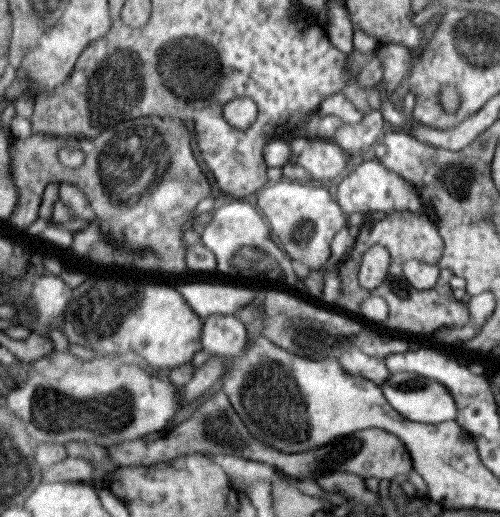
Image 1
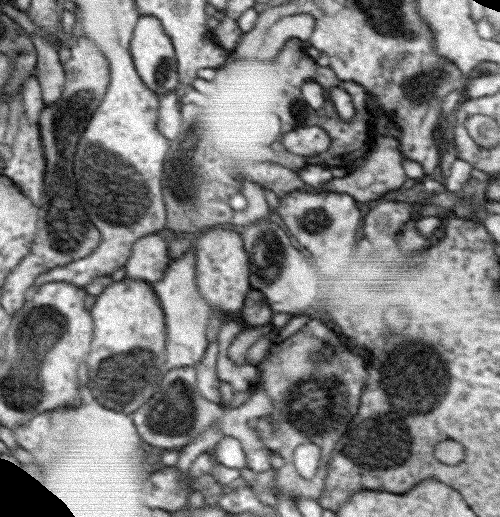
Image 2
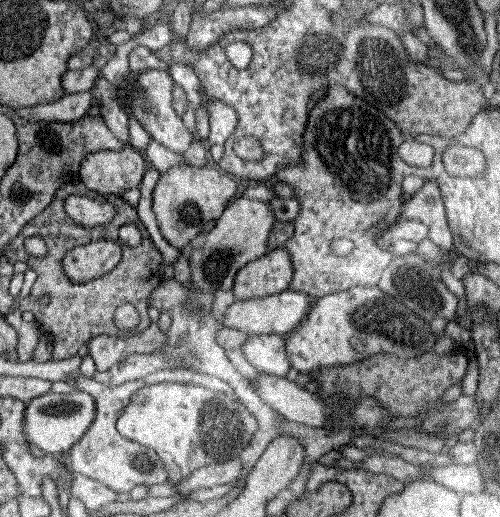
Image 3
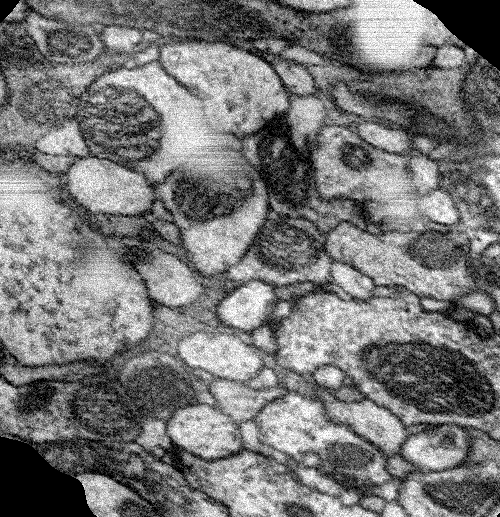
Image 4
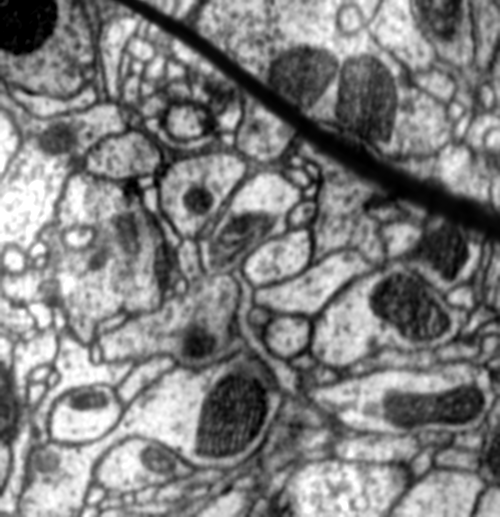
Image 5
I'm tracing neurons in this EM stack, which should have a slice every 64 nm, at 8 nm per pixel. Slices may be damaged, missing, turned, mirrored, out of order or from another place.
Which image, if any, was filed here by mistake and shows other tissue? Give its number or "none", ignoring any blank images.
4

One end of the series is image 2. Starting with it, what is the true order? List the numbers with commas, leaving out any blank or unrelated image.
2, 1, 5, 3

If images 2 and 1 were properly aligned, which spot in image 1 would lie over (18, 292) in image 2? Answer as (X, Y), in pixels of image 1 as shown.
(139, 452)

